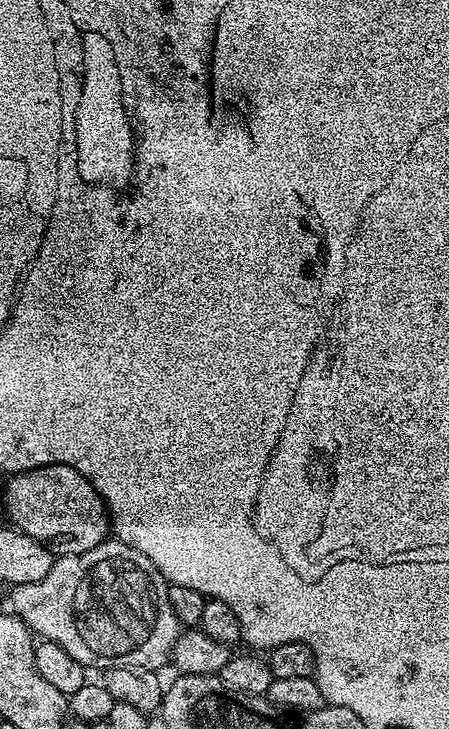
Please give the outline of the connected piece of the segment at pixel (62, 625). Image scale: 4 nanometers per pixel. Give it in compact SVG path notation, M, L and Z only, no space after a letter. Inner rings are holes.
M109 538L94 546L94 550L86 550L86 554L57 555L50 566L50 574L46 574L42 582L17 584L11 589L10 608L37 637L62 646L70 658L89 669L160 670L164 663L167 665L171 661L172 647L182 631L174 610L170 610L168 586L168 581L146 554Z

